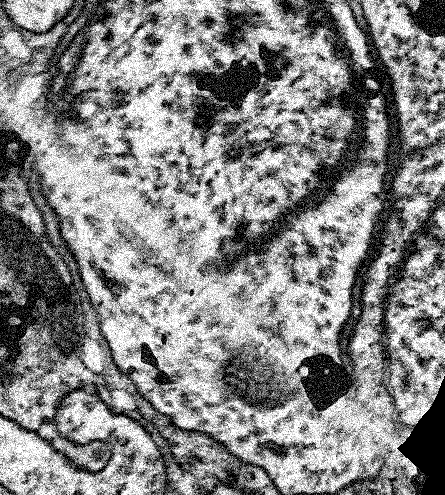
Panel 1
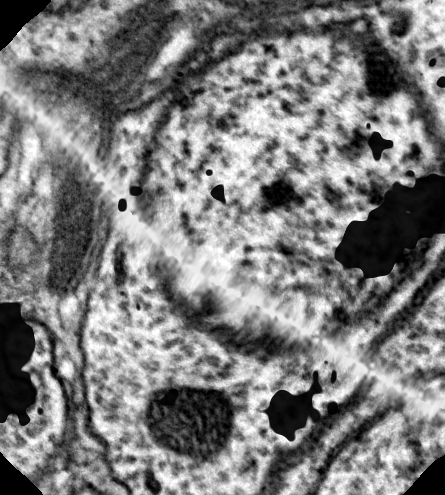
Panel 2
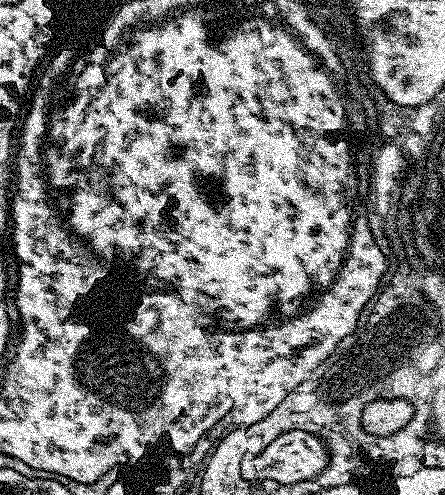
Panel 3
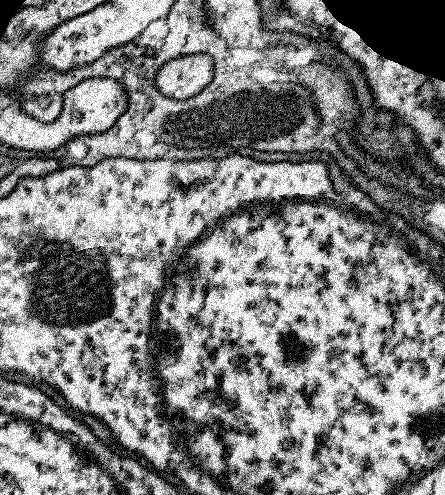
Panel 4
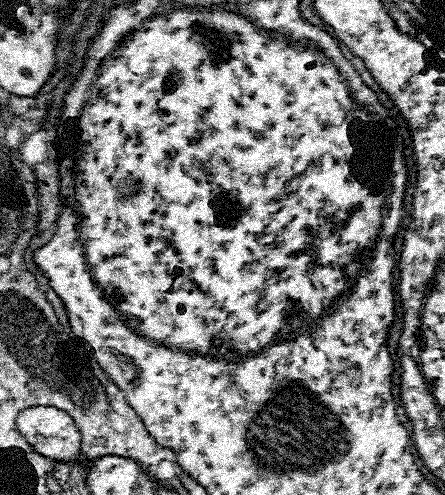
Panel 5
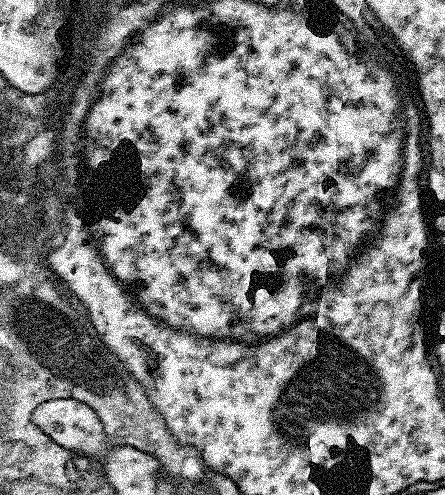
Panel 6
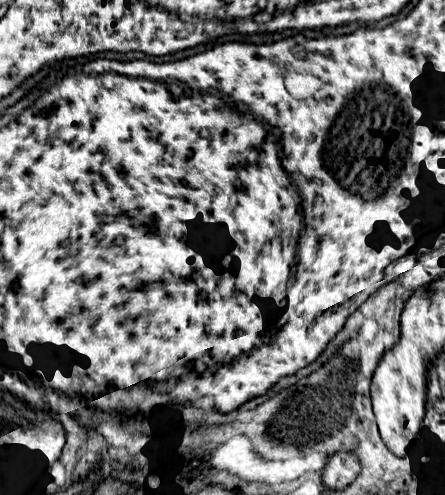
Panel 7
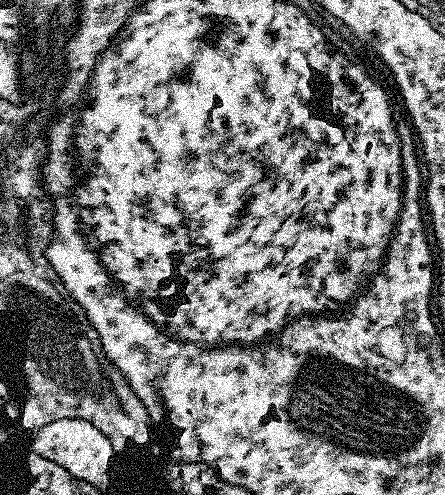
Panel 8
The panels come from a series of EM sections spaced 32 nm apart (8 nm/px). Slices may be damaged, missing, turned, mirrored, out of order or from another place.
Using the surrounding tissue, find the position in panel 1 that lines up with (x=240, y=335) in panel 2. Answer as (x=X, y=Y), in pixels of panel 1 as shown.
(x=226, y=262)

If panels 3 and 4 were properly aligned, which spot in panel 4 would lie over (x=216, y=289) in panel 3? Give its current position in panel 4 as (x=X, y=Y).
(x=215, y=291)

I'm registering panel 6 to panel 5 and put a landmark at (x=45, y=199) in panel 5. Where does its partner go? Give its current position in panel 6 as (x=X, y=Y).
(x=52, y=199)

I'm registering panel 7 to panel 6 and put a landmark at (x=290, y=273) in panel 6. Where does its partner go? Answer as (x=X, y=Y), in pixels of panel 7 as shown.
(x=236, y=178)

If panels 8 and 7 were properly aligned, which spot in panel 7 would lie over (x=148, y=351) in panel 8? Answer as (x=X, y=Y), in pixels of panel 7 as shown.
(x=312, y=321)

